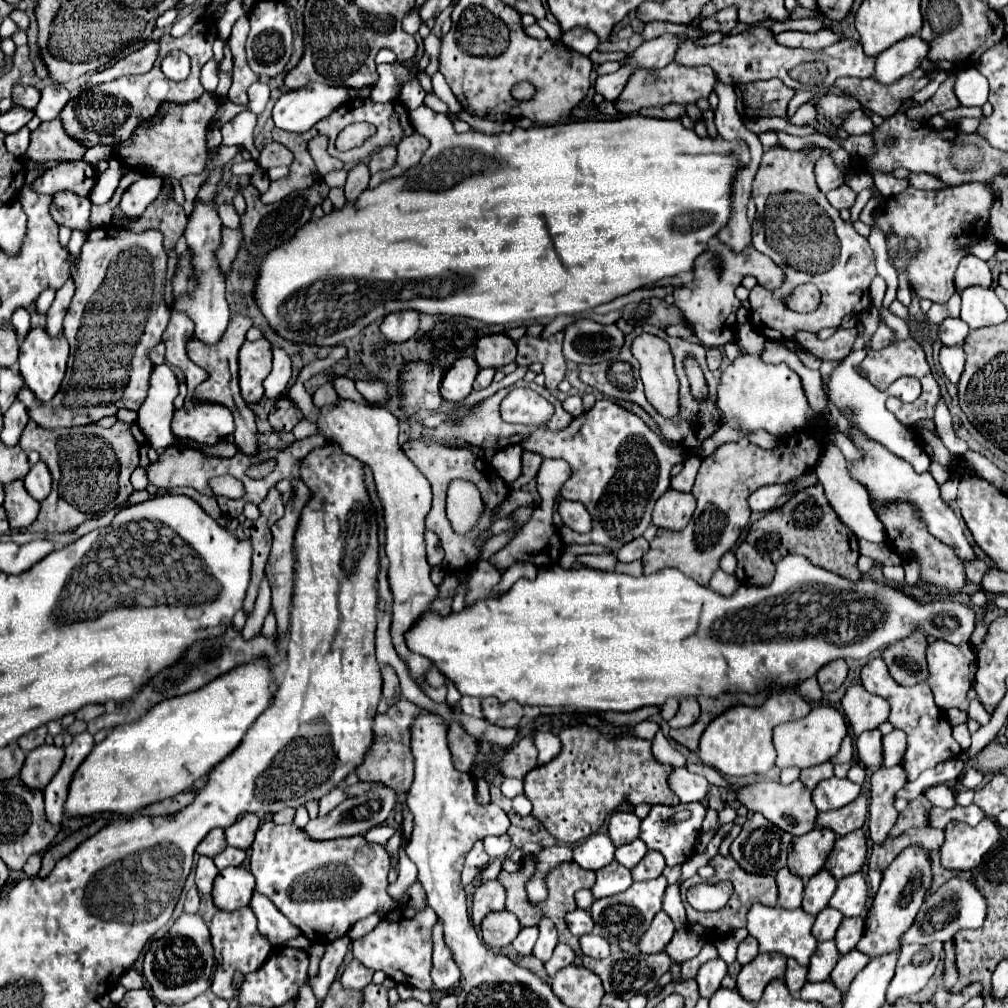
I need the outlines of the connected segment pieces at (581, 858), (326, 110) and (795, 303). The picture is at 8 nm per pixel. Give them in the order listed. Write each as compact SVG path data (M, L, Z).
M591 834L581 844L573 846L573 860L585 870L599 870L613 862L615 846L607 834Z
M313 82L313 86L285 92L275 102L273 122L281 130L305 132L321 118L327 118L347 98L347 88L321 86L319 82Z
M813 284L797 286L793 292L783 296L783 304L795 312L813 312L819 306L819 290Z

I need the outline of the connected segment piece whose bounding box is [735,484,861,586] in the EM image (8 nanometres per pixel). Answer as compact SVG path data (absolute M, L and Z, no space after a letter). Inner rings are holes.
M815 484L793 494L781 508L767 512L761 520L751 524L751 530L743 544L737 548L737 580L747 586L767 586L775 576L775 564L785 554L803 554L815 566L821 566L829 572L841 574L849 580L859 580L861 572L857 570L859 546L857 536L843 526L835 510L829 506L823 486Z

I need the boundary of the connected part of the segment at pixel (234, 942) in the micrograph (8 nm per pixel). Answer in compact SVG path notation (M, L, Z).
M239 908L235 912L217 912L215 918L209 924L211 930L211 942L215 952L219 952L219 962L217 962L217 970L215 970L215 978L211 984L211 992L219 998L231 1000L237 992L233 986L233 976L239 970L241 974L249 974L253 970L259 970L261 964L267 960L271 946L267 942L267 938L261 938L259 930L257 930L257 918L253 914L251 908Z

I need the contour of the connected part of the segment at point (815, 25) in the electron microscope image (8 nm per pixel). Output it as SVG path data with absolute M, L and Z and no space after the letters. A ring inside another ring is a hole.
M811 14L809 18L801 18L794 20L790 18L785 22L776 22L771 30L774 34L779 34L783 31L793 30L802 32L815 32L815 30L821 30L825 26L825 20L817 14Z

